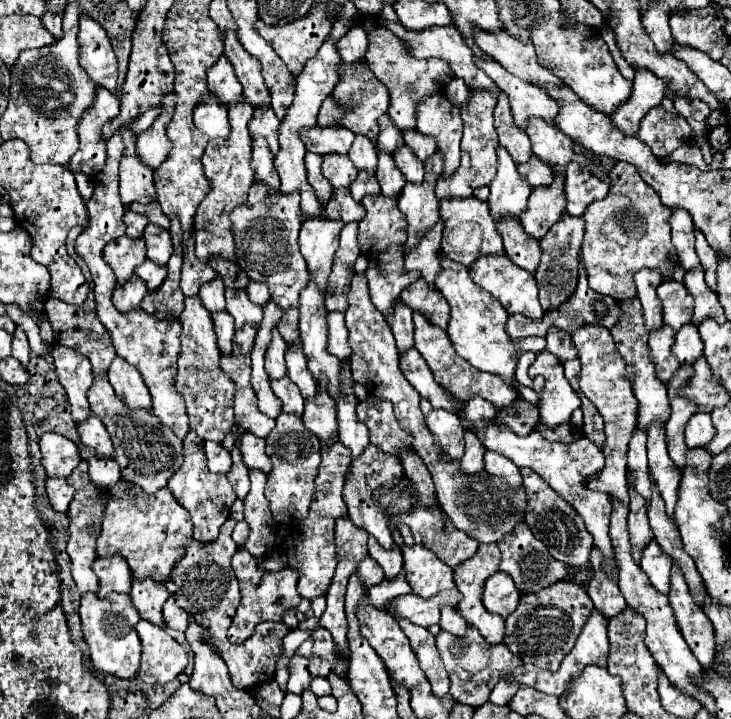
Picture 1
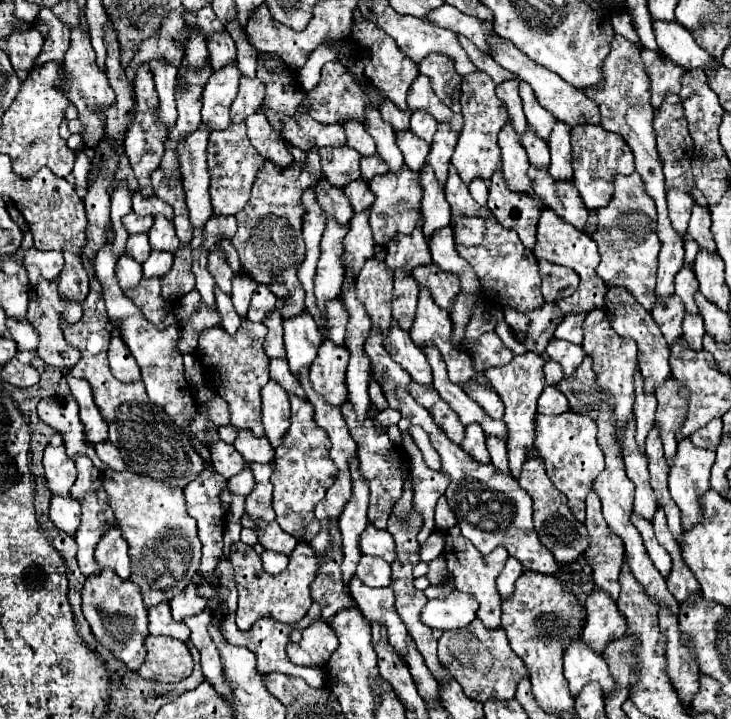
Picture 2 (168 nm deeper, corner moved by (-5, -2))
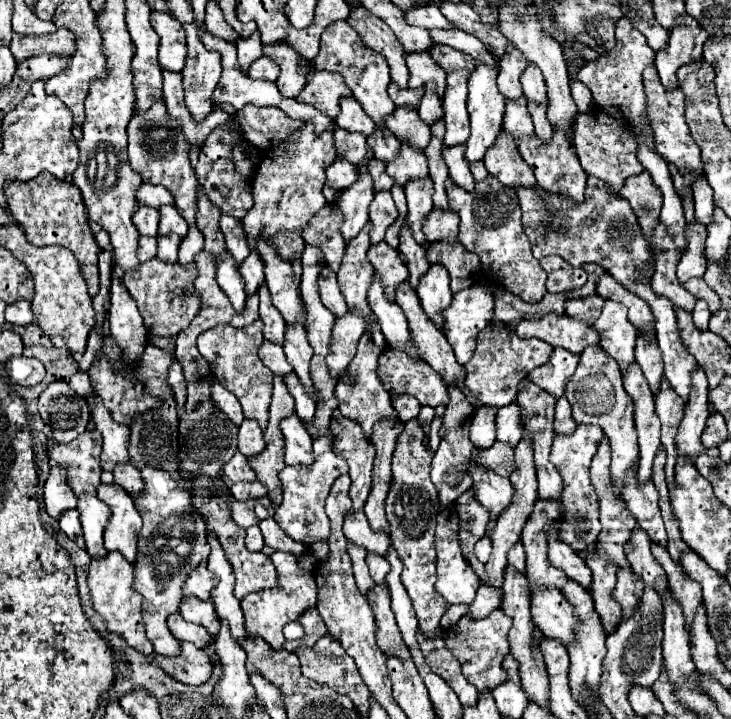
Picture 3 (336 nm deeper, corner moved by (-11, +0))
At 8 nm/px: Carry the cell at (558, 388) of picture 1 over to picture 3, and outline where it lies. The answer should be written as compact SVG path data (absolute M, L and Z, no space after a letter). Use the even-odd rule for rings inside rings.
M548 314L540 320L522 320L516 326L520 338L539 338L550 346L560 346L572 354L580 354L586 346L598 344L598 334L592 326L584 324L578 318Z

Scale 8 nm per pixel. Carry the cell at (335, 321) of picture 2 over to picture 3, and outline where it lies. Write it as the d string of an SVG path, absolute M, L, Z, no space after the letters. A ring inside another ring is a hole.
M324 266L322 272L320 272L320 280L318 280L318 286L320 286L320 296L322 296L322 304L336 316L344 316L348 312L348 306L344 302L344 296L340 294L338 290L338 282L336 282L336 274Z

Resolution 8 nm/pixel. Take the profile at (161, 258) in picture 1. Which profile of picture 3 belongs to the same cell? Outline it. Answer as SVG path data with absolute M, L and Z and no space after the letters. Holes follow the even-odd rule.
M164 206L160 208L160 228L158 228L158 236L168 236L168 234L178 234L180 238L184 238L188 234L188 224L186 220L178 214L178 210L174 206Z

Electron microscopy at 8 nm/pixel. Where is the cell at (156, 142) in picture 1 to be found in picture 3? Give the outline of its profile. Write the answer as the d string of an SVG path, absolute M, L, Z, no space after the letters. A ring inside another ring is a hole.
M152 12L150 22L160 36L158 62L162 70L182 72L186 60L186 34L182 24L164 12Z

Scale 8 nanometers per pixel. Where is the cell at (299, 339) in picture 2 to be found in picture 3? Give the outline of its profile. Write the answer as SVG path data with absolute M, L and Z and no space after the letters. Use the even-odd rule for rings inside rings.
M258 244L258 252L266 264L264 272L272 304L280 310L286 324L306 326L306 312L300 302L298 284L292 276L292 266L286 264L286 260L280 260L280 256L276 256L268 244Z

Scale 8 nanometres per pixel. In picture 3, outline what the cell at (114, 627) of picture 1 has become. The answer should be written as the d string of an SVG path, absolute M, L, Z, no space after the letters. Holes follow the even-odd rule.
M110 552L104 560L92 560L88 570L88 586L92 596L92 608L106 622L108 632L118 634L130 648L136 648L144 656L152 656L152 642L146 638L146 626L142 620L142 596L132 588L132 564L128 564L120 552Z

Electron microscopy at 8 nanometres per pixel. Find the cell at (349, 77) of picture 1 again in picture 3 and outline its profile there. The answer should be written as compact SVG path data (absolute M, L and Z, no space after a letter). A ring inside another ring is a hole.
M310 70L306 76L306 86L296 100L314 106L322 114L336 118L340 112L340 100L350 98L352 90L344 84L340 72L320 72Z

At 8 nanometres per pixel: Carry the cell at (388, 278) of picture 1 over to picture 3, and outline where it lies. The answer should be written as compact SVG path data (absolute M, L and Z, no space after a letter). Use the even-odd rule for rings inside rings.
M412 180L404 188L408 200L408 214L404 218L404 226L410 228L414 240L418 244L426 244L426 236L422 232L426 216L432 212L432 180Z

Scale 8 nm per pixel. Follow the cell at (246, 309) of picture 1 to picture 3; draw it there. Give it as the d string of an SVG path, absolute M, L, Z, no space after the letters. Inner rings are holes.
M250 252L250 256L240 264L240 274L246 282L246 286L244 286L246 296L256 294L260 284L264 284L264 262L262 262L260 254Z

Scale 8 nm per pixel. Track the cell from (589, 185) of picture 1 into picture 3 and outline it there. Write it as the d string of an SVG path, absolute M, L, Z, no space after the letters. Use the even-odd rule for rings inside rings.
M600 110L578 114L576 124L574 124L572 144L584 172L592 178L602 180L608 192L618 194L628 176L640 174L644 170L644 166L636 158L636 138L632 136L632 132L620 120L614 120Z

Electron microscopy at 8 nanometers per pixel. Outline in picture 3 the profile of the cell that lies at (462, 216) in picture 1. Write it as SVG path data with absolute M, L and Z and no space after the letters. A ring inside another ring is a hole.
M460 144L460 146L444 148L442 156L444 156L444 162L446 162L448 170L450 170L450 178L454 180L454 184L460 186L460 188L464 188L466 192L474 192L476 180L472 178L470 166L464 160L464 146Z

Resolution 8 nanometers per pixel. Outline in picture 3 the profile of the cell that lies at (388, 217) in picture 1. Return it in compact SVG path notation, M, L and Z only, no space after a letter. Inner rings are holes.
M402 144L398 158L386 166L386 174L394 178L394 184L404 186L408 180L424 180L428 178L428 164L424 152Z

